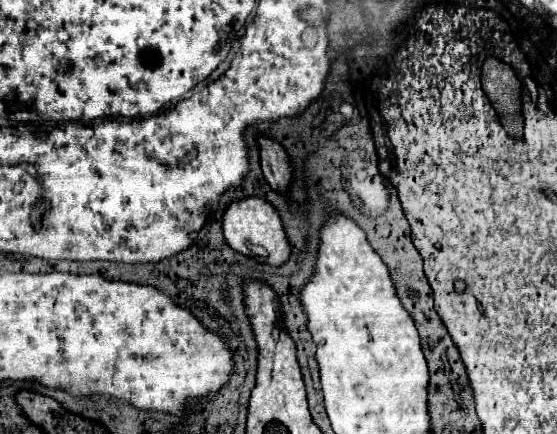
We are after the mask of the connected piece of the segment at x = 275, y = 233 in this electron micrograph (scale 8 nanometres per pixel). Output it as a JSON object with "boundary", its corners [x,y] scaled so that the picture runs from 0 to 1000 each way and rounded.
{"boundary":[[[445,454],[445,459],[417,468],[402,491],[399,523],[402,523],[406,560],[420,578],[427,578],[442,592],[452,592],[445,565],[470,565],[481,578],[481,597],[485,597],[481,611],[503,611],[503,606],[517,601],[517,588],[524,574],[517,569],[517,546],[510,541],[506,505],[503,505],[499,486],[488,477],[488,468],[481,468],[474,454]]]}

